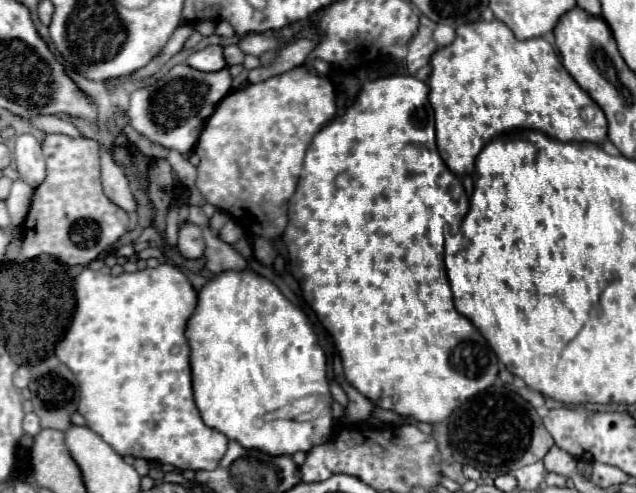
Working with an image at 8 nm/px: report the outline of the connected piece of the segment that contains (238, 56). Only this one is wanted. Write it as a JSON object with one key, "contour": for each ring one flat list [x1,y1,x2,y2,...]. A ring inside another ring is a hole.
{"contour":[[228,45,224,47,224,57,228,65,238,65,244,61,244,53,238,49,238,45]]}

